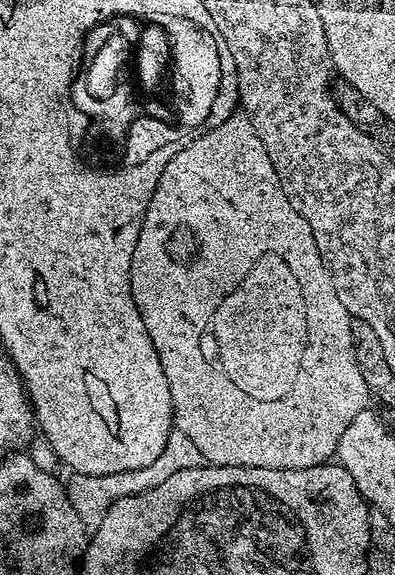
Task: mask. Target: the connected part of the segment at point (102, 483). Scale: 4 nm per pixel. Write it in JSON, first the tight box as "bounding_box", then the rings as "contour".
{"bounding_box":[66,429,204,533],"contour":[[[173,429],[161,457],[157,457],[153,465],[145,465],[145,469],[133,469],[129,473],[111,473],[101,477],[75,475],[72,483],[66,484],[67,496],[77,512],[77,517],[81,517],[81,525],[87,528],[88,532],[94,533],[101,525],[105,513],[109,513],[109,509],[117,505],[117,501],[121,501],[123,497],[133,497],[137,493],[157,489],[157,485],[162,485],[168,477],[173,477],[173,473],[181,473],[183,469],[197,469],[204,466],[204,463],[203,455],[197,453],[197,445],[193,445],[193,441],[185,437],[185,433]]]}

